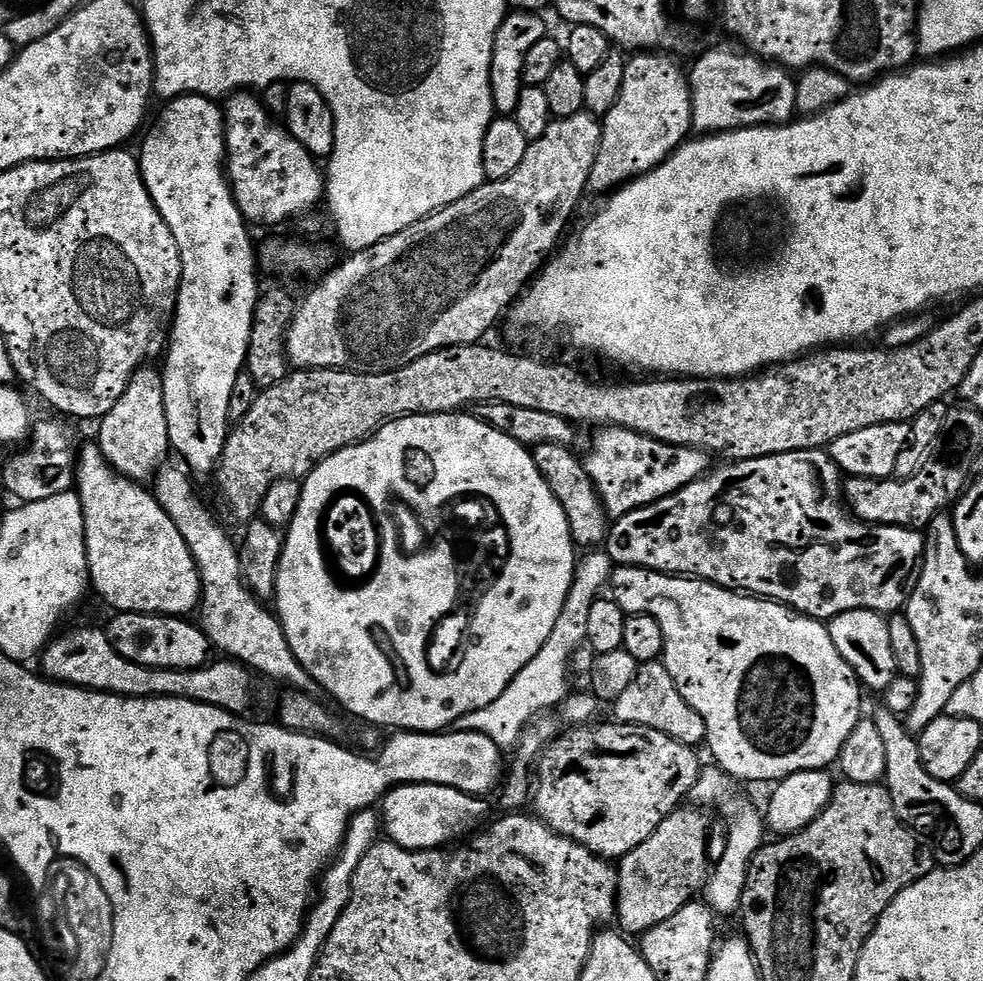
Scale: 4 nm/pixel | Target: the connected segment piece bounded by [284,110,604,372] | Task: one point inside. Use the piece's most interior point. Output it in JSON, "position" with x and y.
{"position":[444,282]}

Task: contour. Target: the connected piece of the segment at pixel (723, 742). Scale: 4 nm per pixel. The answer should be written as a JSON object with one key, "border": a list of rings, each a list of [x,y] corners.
{"border":[[[616,566],[612,569],[612,579],[610,581],[611,599],[622,606],[622,610],[629,616],[634,614],[646,614],[662,626],[664,635],[664,655],[662,663],[674,678],[674,686],[678,686],[678,694],[702,714],[702,722],[706,722],[706,748],[712,751],[712,756],[720,771],[727,772],[729,777],[740,780],[772,780],[779,782],[790,774],[801,772],[802,770],[814,770],[815,768],[827,769],[835,765],[840,758],[842,746],[846,746],[846,738],[850,738],[850,733],[854,731],[854,726],[862,719],[860,712],[860,692],[862,685],[856,679],[856,671],[838,654],[838,646],[828,633],[828,624],[823,620],[815,620],[813,616],[806,616],[803,612],[789,608],[786,604],[781,604],[774,600],[765,600],[759,596],[751,594],[741,594],[730,588],[720,588],[716,584],[710,584],[707,580],[697,580],[695,578],[685,578],[673,576],[667,572],[651,572],[648,568],[635,568],[634,566]]]}

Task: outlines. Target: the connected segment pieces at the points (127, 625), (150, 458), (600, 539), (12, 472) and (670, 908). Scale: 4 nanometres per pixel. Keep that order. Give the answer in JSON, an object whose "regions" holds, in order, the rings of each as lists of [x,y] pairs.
{"regions":[[[[116,612],[113,620],[106,624],[106,631],[110,642],[114,646],[114,650],[118,650],[118,654],[122,654],[122,658],[126,658],[130,662],[138,662],[147,668],[203,668],[205,664],[213,659],[214,649],[212,643],[206,638],[206,634],[195,623],[191,624],[191,619],[181,618],[179,616],[147,616],[141,612]]],[[[148,367],[137,368],[122,398],[114,402],[114,410],[106,413],[98,424],[98,446],[108,465],[128,480],[137,482],[151,481],[165,463],[164,455],[169,455],[170,452],[164,405],[164,378],[159,367]]],[[[546,442],[535,445],[531,449],[531,454],[542,478],[546,478],[546,486],[550,486],[550,490],[554,494],[554,498],[558,498],[562,510],[566,510],[573,541],[581,549],[596,550],[608,539],[610,517],[603,502],[600,501],[600,495],[596,492],[590,474],[586,474],[583,459],[579,455],[575,456],[572,451],[573,449],[569,445]]],[[[37,419],[30,429],[30,439],[16,451],[20,450],[4,464],[4,488],[16,502],[42,502],[54,498],[54,494],[73,491],[78,448],[72,445],[72,432],[66,425]]],[[[681,806],[676,811],[671,812],[662,822],[662,826],[658,826],[658,830],[654,830],[654,834],[650,834],[650,838],[646,838],[646,842],[642,842],[642,846],[630,850],[630,854],[620,857],[618,861],[618,867],[615,869],[615,919],[618,924],[620,920],[621,926],[619,925],[619,927],[629,937],[639,937],[641,934],[649,932],[654,926],[658,926],[658,922],[666,922],[666,918],[674,918],[674,914],[678,914],[678,910],[682,910],[682,906],[693,903],[695,896],[692,895],[699,888],[701,891],[702,885],[709,875],[708,816],[704,813],[707,811],[700,806],[688,807]]]]}

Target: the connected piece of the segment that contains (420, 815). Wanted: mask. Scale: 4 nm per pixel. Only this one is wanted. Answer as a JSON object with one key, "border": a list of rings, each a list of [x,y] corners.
{"border":[[[401,784],[383,797],[382,824],[388,827],[387,839],[403,848],[412,848],[416,852],[424,848],[443,848],[467,837],[477,827],[475,824],[488,812],[488,802],[479,796],[437,784]]]}

